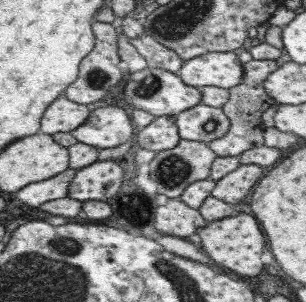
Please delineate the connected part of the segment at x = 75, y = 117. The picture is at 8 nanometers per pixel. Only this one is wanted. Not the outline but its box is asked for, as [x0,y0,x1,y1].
[40,95,89,136]

